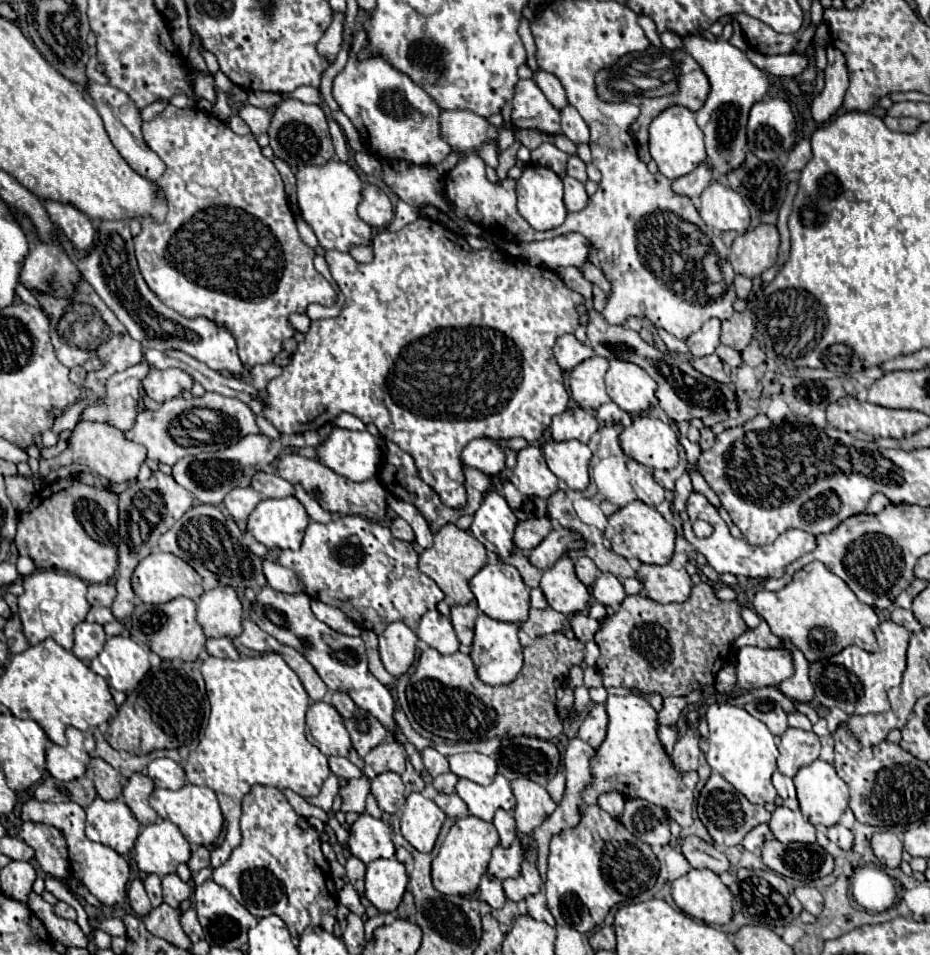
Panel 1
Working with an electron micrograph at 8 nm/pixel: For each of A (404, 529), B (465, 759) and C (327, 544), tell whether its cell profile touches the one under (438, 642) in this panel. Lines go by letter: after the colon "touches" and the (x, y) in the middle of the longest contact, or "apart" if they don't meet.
A: apart
B: apart
C: touches (421, 617)

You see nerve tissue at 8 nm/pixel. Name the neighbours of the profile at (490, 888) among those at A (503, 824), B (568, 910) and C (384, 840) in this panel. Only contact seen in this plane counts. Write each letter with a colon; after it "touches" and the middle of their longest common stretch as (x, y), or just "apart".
A: apart
B: apart
C: apart

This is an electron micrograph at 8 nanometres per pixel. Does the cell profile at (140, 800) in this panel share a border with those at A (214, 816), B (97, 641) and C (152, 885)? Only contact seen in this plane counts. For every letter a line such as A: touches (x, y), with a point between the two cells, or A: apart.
A: touches (151, 806)
B: apart
C: apart

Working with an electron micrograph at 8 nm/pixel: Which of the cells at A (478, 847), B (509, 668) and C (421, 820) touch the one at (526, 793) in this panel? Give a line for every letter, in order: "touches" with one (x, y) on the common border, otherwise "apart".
A: apart
B: apart
C: apart

